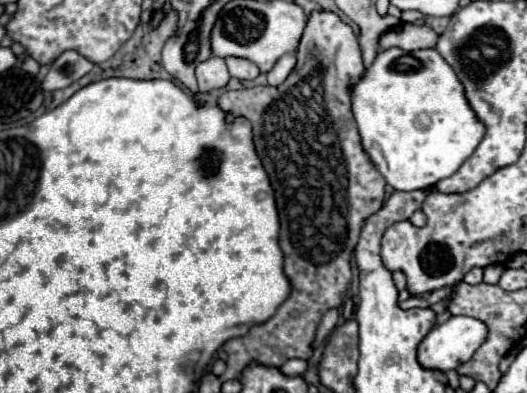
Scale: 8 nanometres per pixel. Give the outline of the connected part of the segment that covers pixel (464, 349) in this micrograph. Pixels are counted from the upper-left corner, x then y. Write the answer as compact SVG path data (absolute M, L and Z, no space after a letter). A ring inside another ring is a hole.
M465 315L449 317L445 323L435 325L427 333L427 337L421 341L421 345L417 349L417 359L419 359L421 367L447 373L449 369L457 369L459 365L467 363L467 359L471 359L471 355L485 341L485 337L487 337L487 327L481 321L477 321L473 317L465 317Z

